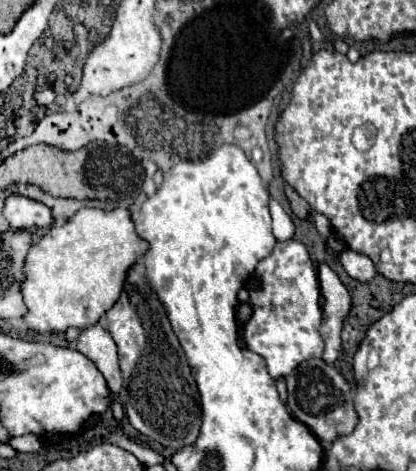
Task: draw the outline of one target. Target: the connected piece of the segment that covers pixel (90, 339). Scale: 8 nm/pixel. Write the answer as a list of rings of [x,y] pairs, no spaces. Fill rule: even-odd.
[[[100,324],[84,328],[76,340],[76,350],[94,362],[94,366],[106,378],[110,392],[116,396],[122,388],[122,374],[118,366],[118,348],[110,332]]]

